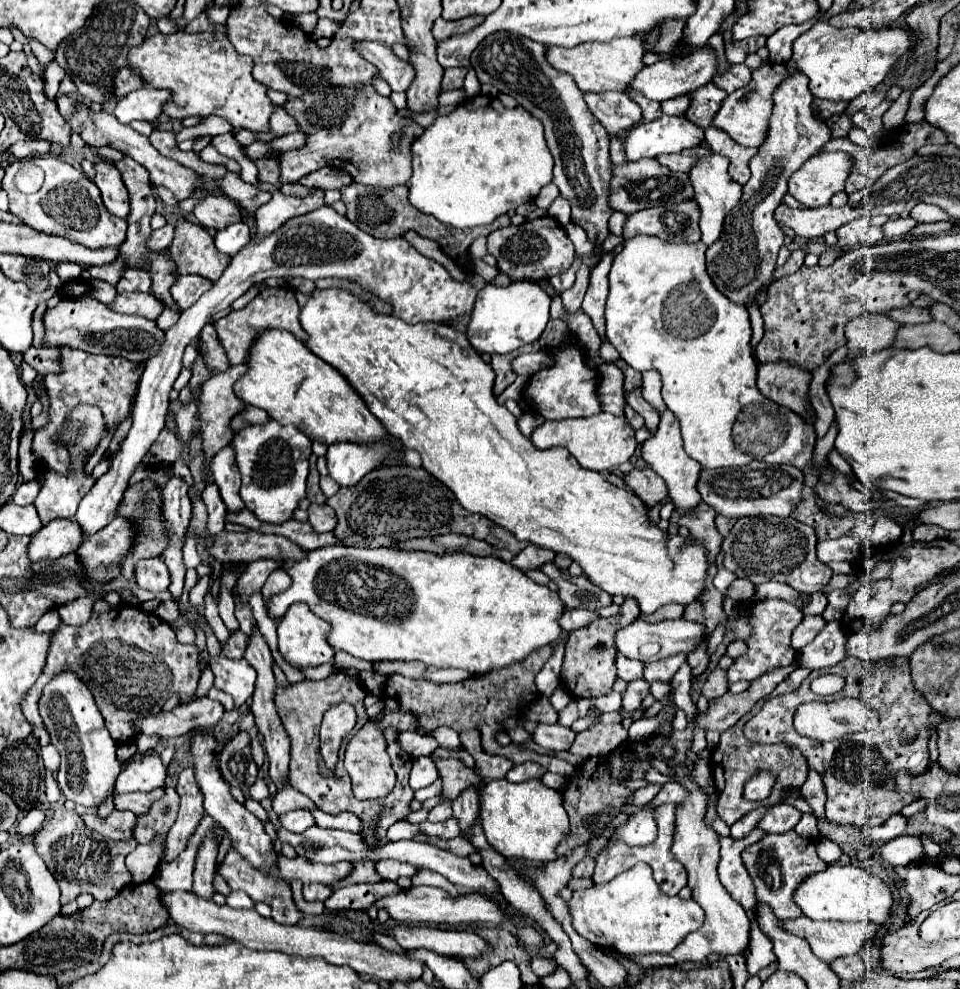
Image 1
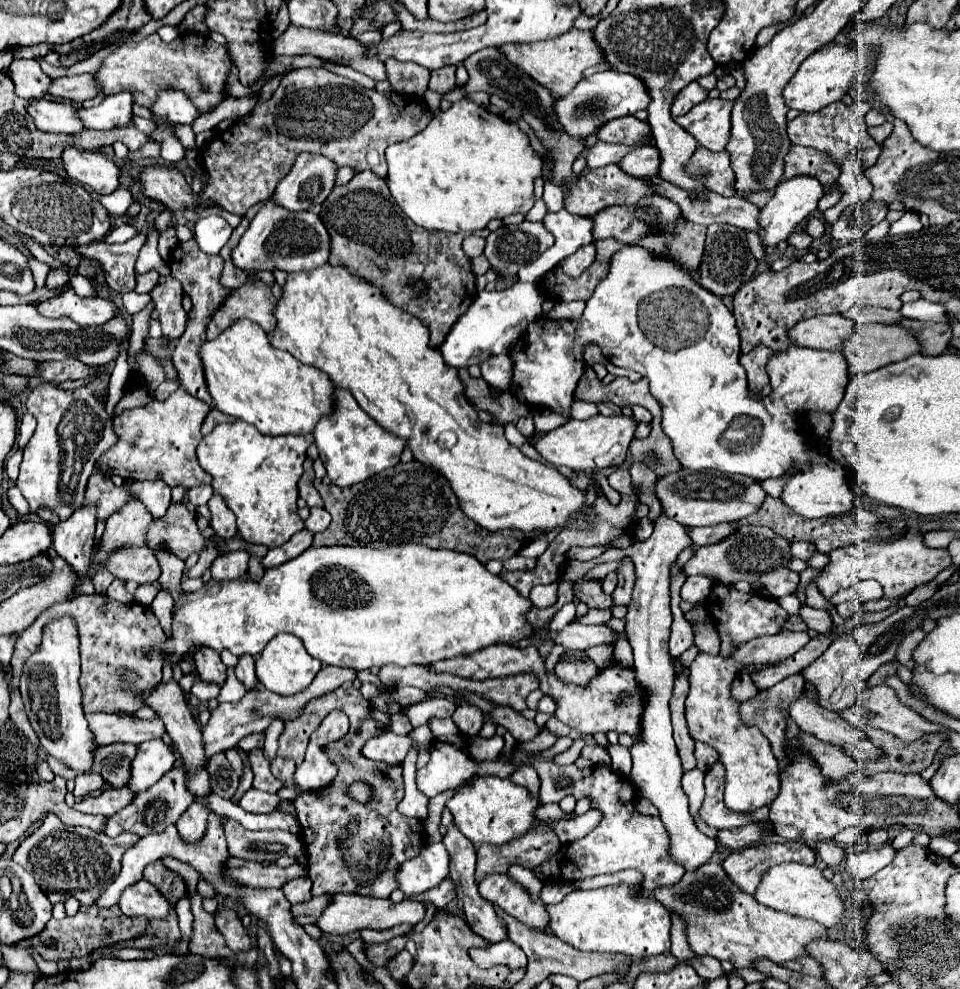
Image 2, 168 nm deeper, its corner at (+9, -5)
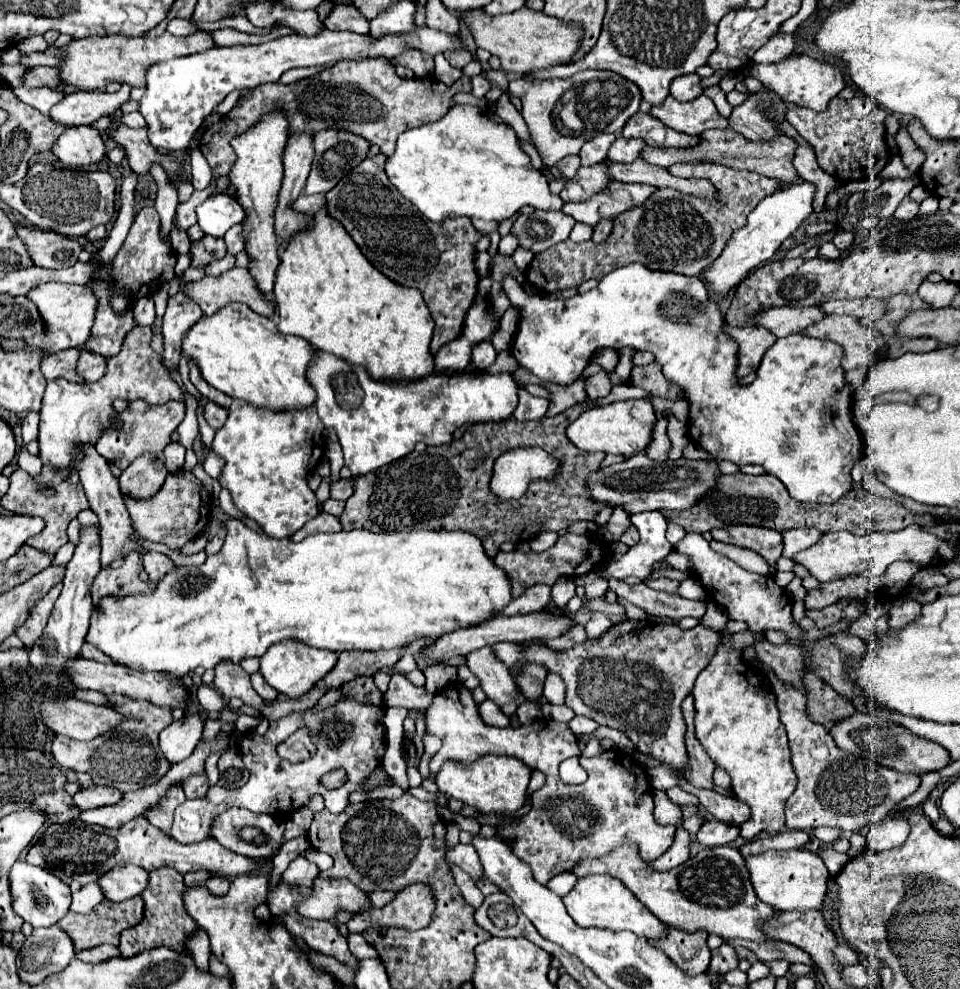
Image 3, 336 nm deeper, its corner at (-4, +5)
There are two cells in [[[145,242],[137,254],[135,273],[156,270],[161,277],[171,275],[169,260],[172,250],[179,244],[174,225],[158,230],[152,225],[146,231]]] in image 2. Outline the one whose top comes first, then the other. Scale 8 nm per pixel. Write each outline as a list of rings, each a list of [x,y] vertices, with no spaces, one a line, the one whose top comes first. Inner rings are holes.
[[[150,225],[146,233],[145,242],[137,254],[135,273],[143,274],[156,270],[161,277],[171,275],[169,263],[165,262],[158,251],[159,230]]]
[[[174,225],[159,230],[158,251],[160,256],[169,263],[172,250],[179,244]]]

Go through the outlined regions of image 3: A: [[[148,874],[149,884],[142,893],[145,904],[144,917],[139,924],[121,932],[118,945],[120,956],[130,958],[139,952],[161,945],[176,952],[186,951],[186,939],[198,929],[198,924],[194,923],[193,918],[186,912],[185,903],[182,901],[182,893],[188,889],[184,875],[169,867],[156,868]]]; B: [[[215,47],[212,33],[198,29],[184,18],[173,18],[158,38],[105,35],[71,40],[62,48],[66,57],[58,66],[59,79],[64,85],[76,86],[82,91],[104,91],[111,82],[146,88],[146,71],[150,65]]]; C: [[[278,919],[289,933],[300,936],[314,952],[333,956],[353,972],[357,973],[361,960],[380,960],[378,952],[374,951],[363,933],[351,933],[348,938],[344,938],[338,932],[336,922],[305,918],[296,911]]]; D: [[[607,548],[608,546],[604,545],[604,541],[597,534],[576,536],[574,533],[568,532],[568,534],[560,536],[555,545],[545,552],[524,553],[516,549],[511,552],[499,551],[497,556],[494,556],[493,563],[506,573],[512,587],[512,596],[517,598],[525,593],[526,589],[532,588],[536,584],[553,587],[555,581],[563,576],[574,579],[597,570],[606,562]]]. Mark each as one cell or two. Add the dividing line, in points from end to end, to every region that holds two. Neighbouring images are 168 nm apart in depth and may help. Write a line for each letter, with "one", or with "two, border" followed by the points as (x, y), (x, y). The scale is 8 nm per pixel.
A: one
B: two, border (198, 29), (184, 36), (174, 35), (166, 31)
C: two, border (347, 938), (349, 951), (359, 961)
D: one

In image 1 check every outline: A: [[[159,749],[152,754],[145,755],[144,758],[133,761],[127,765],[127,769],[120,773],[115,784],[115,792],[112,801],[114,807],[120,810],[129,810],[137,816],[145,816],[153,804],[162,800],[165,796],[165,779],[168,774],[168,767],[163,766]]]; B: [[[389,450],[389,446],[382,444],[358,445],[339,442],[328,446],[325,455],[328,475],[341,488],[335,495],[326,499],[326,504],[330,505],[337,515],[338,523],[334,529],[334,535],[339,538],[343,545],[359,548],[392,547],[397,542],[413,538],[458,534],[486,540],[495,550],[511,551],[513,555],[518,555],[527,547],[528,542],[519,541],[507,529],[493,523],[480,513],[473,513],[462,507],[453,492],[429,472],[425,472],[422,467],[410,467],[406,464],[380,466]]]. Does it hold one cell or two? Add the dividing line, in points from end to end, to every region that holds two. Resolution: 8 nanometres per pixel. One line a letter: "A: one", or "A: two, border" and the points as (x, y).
A: two, border (163, 787), (158, 786), (148, 791), (116, 794)
B: two, border (379, 466), (372, 468), (355, 484), (341, 488)

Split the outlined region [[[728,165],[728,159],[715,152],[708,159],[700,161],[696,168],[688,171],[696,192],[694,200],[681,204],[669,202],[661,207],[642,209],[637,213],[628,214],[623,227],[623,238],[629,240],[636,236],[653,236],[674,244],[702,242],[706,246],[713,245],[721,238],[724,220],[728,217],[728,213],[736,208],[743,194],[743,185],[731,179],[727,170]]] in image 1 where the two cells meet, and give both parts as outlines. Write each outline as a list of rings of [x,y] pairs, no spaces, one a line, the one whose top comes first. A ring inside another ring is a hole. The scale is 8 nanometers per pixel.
[[[713,152],[708,159],[700,161],[696,168],[688,171],[690,181],[696,196],[694,201],[699,204],[701,210],[701,220],[699,220],[699,228],[701,229],[701,242],[706,246],[713,245],[721,238],[724,229],[724,220],[728,217],[728,213],[736,208],[736,205],[741,201],[743,194],[743,185],[733,181],[727,170],[729,161],[723,155],[718,155]]]
[[[696,201],[681,204],[669,202],[661,207],[628,214],[623,238],[629,240],[636,236],[653,236],[674,244],[700,243],[699,220],[701,210]]]

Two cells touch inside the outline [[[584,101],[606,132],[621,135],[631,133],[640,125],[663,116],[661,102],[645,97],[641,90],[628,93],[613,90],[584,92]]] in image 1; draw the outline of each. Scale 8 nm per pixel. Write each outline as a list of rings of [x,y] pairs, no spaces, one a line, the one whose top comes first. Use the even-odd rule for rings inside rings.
[[[613,90],[589,91],[584,92],[584,101],[610,134],[621,135],[642,119],[641,108],[629,98],[628,93]]]
[[[630,90],[628,95],[633,102],[637,103],[638,108],[641,108],[642,119],[640,122],[637,122],[636,125],[628,127],[627,130],[624,131],[626,135],[634,131],[634,129],[640,125],[649,124],[649,122],[656,121],[656,119],[663,116],[661,102],[653,101],[645,97],[645,94],[641,93],[641,90]]]

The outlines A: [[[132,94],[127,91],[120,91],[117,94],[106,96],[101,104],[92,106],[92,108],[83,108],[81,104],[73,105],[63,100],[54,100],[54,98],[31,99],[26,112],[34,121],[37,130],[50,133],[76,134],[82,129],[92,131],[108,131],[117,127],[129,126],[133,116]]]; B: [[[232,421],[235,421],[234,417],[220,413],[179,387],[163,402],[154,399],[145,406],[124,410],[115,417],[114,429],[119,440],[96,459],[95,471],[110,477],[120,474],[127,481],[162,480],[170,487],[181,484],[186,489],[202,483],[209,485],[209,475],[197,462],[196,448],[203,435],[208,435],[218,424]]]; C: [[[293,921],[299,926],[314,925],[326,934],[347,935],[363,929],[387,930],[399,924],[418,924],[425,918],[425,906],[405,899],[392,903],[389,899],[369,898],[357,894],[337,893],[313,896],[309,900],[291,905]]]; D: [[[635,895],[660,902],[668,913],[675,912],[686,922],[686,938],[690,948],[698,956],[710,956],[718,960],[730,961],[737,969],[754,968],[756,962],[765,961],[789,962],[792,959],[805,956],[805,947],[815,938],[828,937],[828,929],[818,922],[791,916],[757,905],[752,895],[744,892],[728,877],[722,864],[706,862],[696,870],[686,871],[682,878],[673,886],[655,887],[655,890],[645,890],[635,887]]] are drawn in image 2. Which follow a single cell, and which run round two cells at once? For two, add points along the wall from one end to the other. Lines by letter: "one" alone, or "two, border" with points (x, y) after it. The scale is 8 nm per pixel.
A: two, border (75, 105), (76, 117), (84, 128)
B: two, border (211, 407), (201, 421), (200, 431), (203, 434)
C: two, border (332, 895), (328, 903), (320, 911), (315, 923)
D: one

